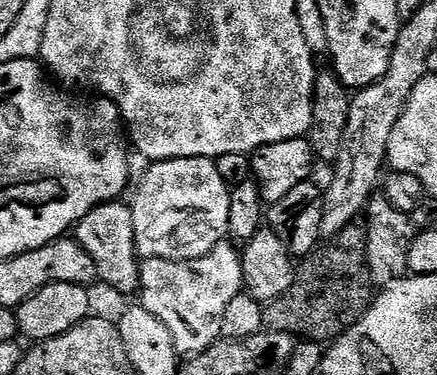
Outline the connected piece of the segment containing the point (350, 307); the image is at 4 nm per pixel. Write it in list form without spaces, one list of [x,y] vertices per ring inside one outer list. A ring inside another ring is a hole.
[[[342,226],[334,234],[338,235],[334,237],[333,243],[325,243],[296,268],[291,289],[265,307],[265,327],[268,330],[287,333],[301,341],[328,345],[363,318],[375,298],[375,284],[368,269],[368,233],[364,226],[357,226]]]

